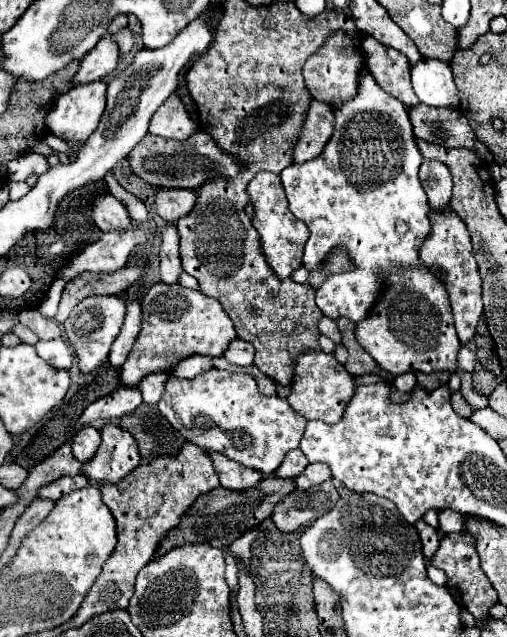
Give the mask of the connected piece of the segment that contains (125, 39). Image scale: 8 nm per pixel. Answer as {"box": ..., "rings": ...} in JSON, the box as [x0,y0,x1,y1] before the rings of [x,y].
{"box":[112,29,134,51],"rings":[[[122,29],[120,33],[116,33],[116,35],[112,35],[112,37],[118,41],[118,45],[120,45],[120,49],[122,49],[122,51],[132,49],[132,45],[134,45],[134,39],[132,39],[130,29]]]}

